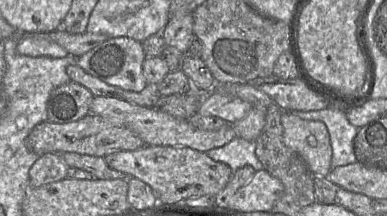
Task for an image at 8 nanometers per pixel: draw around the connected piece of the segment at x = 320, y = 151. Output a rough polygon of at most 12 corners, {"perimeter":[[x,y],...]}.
{"perimeter":[[283,112],[284,144],[314,177],[331,170],[326,125]]}

